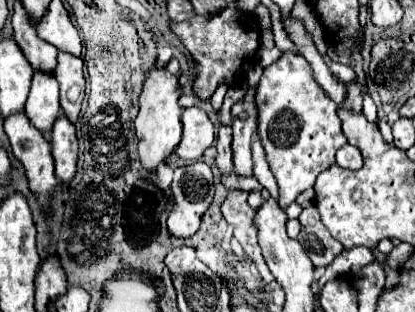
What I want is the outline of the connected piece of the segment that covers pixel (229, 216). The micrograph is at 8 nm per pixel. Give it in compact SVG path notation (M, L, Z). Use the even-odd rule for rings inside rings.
M229 192L221 210L223 210L223 218L227 220L227 224L233 226L233 236L239 240L239 244L243 246L247 256L257 264L261 278L265 282L271 282L273 276L271 276L271 272L263 260L261 248L257 244L255 224L253 224L255 210L251 210L247 204L247 192Z

